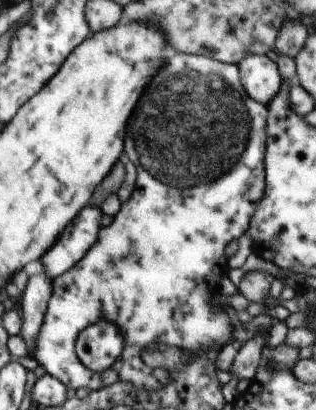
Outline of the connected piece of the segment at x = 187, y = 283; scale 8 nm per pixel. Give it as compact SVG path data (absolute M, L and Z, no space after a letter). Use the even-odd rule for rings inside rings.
M177 53L175 57L171 57L171 61L167 63L167 67L165 67L165 69L163 69L163 71L161 71L161 73L159 73L159 75L157 75L157 77L155 77L155 79L153 79L151 83L149 83L149 87L147 87L147 95L139 99L139 103L135 105L135 111L131 113L131 121L127 123L127 135L125 135L125 153L127 153L127 155L129 155L129 159L131 159L131 161L135 163L135 167L137 167L137 173L139 173L139 177L137 177L136 179L136 184L133 193L131 194L131 197L129 197L127 201L121 203L121 209L119 210L119 213L117 213L117 215L114 215L111 224L105 227L101 227L101 229L99 229L97 241L91 246L91 249L89 249L89 251L87 251L87 253L83 256L83 259L81 261L78 261L73 267L71 267L71 269L68 269L65 273L63 273L63 275L57 276L54 280L52 280L52 294L50 300L48 301L48 310L46 311L44 322L41 326L39 335L37 338L35 338L36 346L29 353L29 356L36 359L39 362L39 365L46 369L47 374L56 377L59 381L63 382L63 385L66 385L68 388L73 388L76 390L80 387L85 387L85 389L88 389L90 392L94 392L100 390L102 387L110 386L111 384L116 384L117 382L123 382L126 384L131 384L133 387L136 387L137 389L145 389L148 392L156 392L157 390L160 390L163 386L166 386L170 383L170 375L166 372L165 368L149 367L141 359L140 356L140 353L142 352L143 348L149 346L151 343L161 342L167 344L168 346L175 346L176 348L183 350L188 356L193 358L198 354L204 354L209 352L211 348L215 348L216 346L223 347L226 346L228 343L235 341L233 333L234 327L232 326L231 320L229 319L223 307L215 305L213 301L216 295L219 296L222 291L220 282L221 278L223 276L228 277L228 273L231 270L227 265L229 258L225 254L225 247L227 247L227 244L229 244L231 240L238 239L239 237L241 237L241 235L245 234L248 231L248 228L250 227L251 223L251 218L254 216L254 213L256 212L256 207L258 206L258 203L264 198L264 189L266 188L264 157L266 152L265 146L267 139L267 118L267 107L265 107L263 104L260 104L258 101L251 99L249 95L247 95L247 92L245 91L243 85L240 84L239 68L235 64L220 62L219 60L207 56L195 57L195 55L185 55L185 53ZM99 321L108 321L110 324L113 323L113 325L117 325L117 327L121 329L121 333L123 333L123 341L125 341L125 345L123 346L122 352L119 354L117 361L115 361L115 363L113 363L111 367L104 369L101 373L95 373L94 371L87 369L87 367L85 367L85 365L81 363L81 360L78 358L78 355L76 354L74 347L76 344L78 333L80 331L83 331L86 327L89 327L91 324L96 324Z

